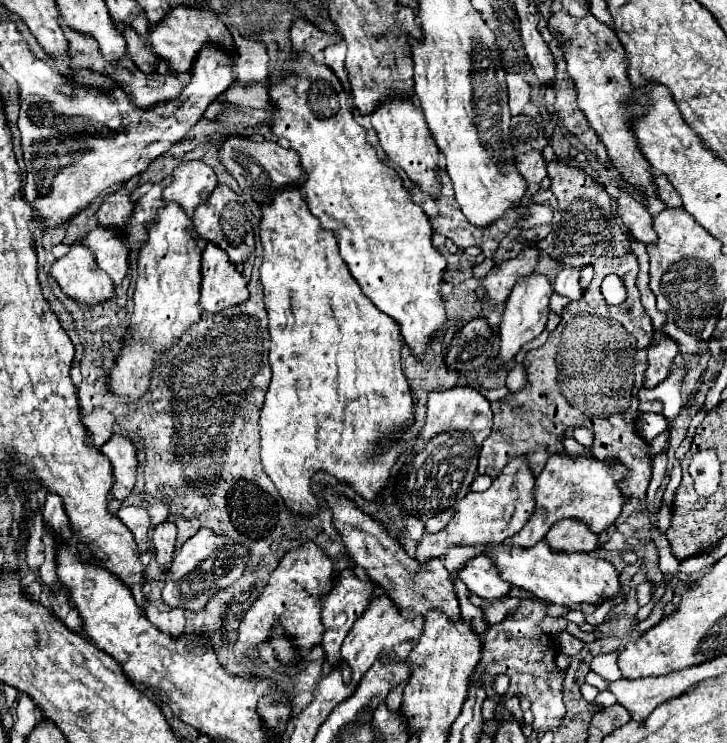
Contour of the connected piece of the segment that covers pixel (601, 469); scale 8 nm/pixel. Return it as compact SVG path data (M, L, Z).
M552 455L544 467L544 471L536 477L534 485L534 513L530 521L524 525L524 529L506 539L504 545L514 547L534 547L534 543L542 541L548 533L548 529L560 521L560 519L576 519L586 525L594 533L602 533L608 525L612 525L622 505L626 503L626 497L618 489L618 481L626 477L626 467L618 461L614 463L602 463L598 459L588 459L584 455L572 457L572 455Z

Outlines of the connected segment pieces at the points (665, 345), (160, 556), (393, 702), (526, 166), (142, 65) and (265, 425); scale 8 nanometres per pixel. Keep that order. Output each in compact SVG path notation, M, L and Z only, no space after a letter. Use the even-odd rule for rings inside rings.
M654 331L654 337L648 345L648 369L644 375L644 387L656 387L662 383L672 367L674 357L678 355L678 345L664 337L664 333Z
M170 521L160 523L154 533L152 533L152 541L156 547L156 561L166 565L172 561L174 557L174 543L176 543L176 525Z
M406 683L396 685L394 689L390 689L390 693L388 693L388 697L386 697L386 705L388 705L392 711L398 711L400 705L402 705L402 689L404 689L404 685L406 685Z
M528 151L516 157L516 167L528 181L528 193L524 197L524 201L528 203L530 197L540 189L540 181L546 177L546 163L540 151Z
M126 29L124 39L126 39L128 57L134 61L134 65L142 73L154 73L156 65L158 65L158 59L152 55L146 41L142 41L142 37L138 37L138 33L134 33L134 29Z
M296 187L282 189L280 195L274 197L274 201L266 207L262 207L262 221L260 221L260 241L264 247L264 261L260 265L260 281L264 287L264 303L268 311L268 333L270 333L270 369L272 369L272 381L266 393L264 407L260 411L260 435L262 435L262 467L264 473L274 481L280 497L284 499L286 507L292 511L292 515L302 515L302 517L314 517L322 511L318 505L316 495L312 493L312 475L318 471L326 471L332 475L338 483L350 485L358 495L362 495L366 501L378 501L378 497L384 493L386 483L390 479L390 469L396 463L396 459L404 453L402 443L394 443L394 435L400 431L406 431L414 423L414 403L410 395L408 381L402 373L400 365L400 349L402 349L402 337L400 337L400 327L398 323L382 313L358 287L354 277L350 275L346 263L342 261L338 253L338 241L334 233L326 231L320 227L320 221L310 213L306 201L302 199L300 191ZM386 441L390 447L380 447L380 443Z

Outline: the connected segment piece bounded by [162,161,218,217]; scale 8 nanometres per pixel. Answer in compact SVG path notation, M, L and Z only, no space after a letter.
M188 161L188 163L180 163L174 169L172 175L172 183L164 189L164 203L166 201L174 201L178 205L182 205L182 209L186 209L186 213L190 213L190 217L194 215L194 209L198 205L202 205L202 201L206 201L206 197L210 197L210 193L214 191L214 187L218 185L216 175L212 171L212 167L208 167L202 161Z

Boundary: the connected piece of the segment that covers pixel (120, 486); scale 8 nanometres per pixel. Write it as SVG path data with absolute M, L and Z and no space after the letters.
M112 435L110 441L100 447L100 451L112 463L112 473L114 473L112 497L118 501L124 501L124 497L132 491L136 481L136 467L138 467L136 447L128 437Z

